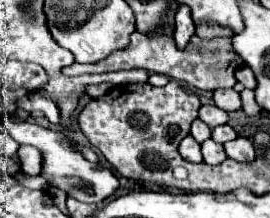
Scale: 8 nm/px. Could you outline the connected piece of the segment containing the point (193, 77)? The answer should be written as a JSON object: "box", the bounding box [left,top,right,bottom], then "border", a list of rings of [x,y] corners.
{"box":[62,32,246,90],"border":[[[134,32],[130,40],[130,48],[122,50],[118,54],[110,54],[110,58],[104,58],[98,64],[72,64],[66,70],[62,70],[66,76],[80,76],[80,74],[102,74],[102,72],[114,72],[114,70],[132,70],[132,68],[144,68],[148,72],[164,74],[172,80],[190,84],[198,90],[216,90],[216,88],[232,88],[236,80],[236,70],[246,66],[242,58],[232,48],[232,38],[212,38],[202,40],[196,34],[190,38],[186,48],[178,48],[174,42],[174,36],[168,32],[154,32],[154,34],[142,34]]]}

